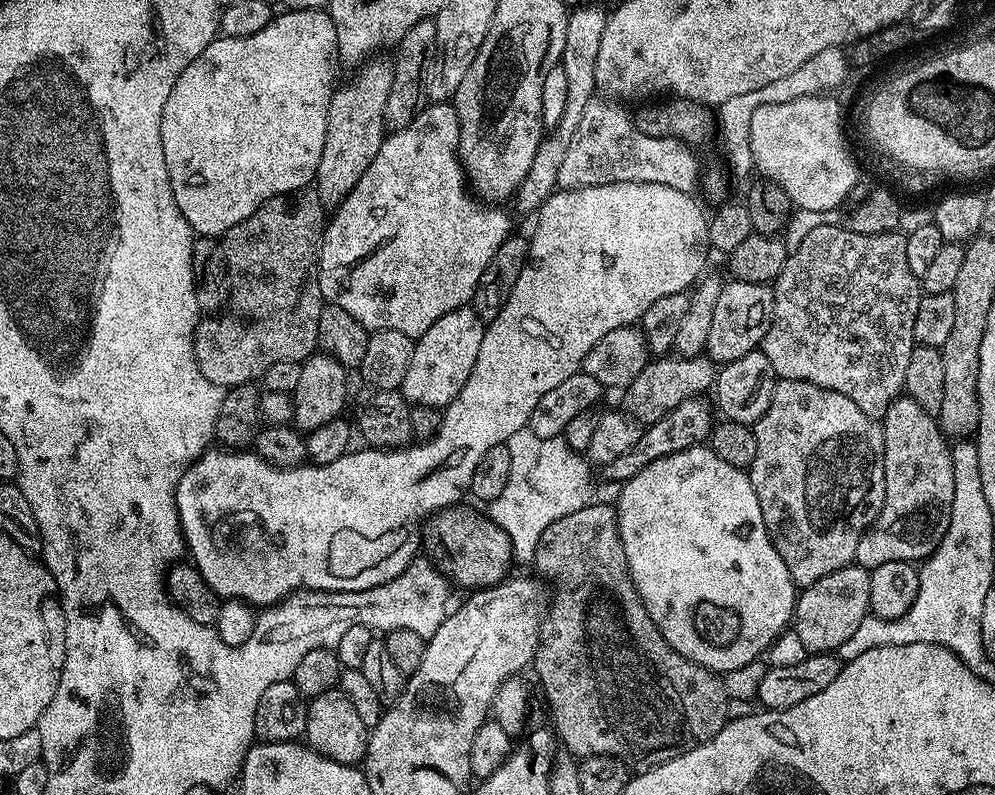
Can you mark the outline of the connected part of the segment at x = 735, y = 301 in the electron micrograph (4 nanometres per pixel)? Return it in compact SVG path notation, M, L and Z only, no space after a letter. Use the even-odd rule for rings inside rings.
M729 279L718 302L714 302L714 315L710 321L707 355L723 366L742 358L742 354L757 351L764 343L764 335L774 314L774 294L767 284Z

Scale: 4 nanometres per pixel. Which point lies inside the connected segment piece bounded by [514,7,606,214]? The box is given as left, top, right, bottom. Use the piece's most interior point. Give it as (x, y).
(584, 30)

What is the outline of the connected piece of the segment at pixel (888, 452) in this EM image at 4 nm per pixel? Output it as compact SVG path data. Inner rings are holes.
M904 394L885 410L882 427L884 429L884 481L886 482L884 505L872 527L858 542L855 559L855 563L861 568L869 570L882 566L882 562L894 562L895 560L923 562L927 560L946 534L954 502L952 449L940 430L937 417L933 413L922 410L918 402L914 402Z

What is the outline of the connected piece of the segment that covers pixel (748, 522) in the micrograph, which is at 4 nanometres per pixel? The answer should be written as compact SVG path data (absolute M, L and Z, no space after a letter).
M693 446L663 456L650 462L650 466L638 470L638 474L634 474L629 480L623 481L618 488L616 521L620 527L620 537L626 550L626 562L632 581L650 618L656 623L668 645L687 660L692 660L703 668L709 668L714 673L727 674L748 663L759 661L762 654L767 653L774 641L779 638L780 633L791 625L792 613L796 610L798 586L790 578L786 562L782 562L778 550L772 545L772 539L766 530L766 522L762 518L762 506L758 506L758 494L754 494L754 486L747 471L730 466L730 462L722 462L722 458L718 458L718 454L714 454L711 447Z

